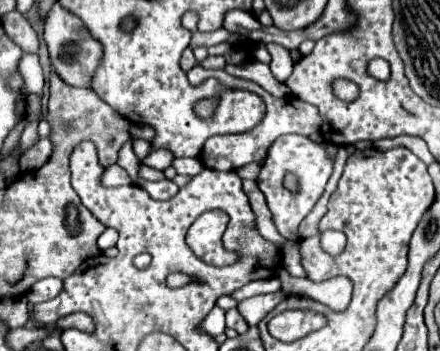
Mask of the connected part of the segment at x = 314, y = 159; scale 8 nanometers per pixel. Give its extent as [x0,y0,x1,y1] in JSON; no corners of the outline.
[257,135,333,239]

